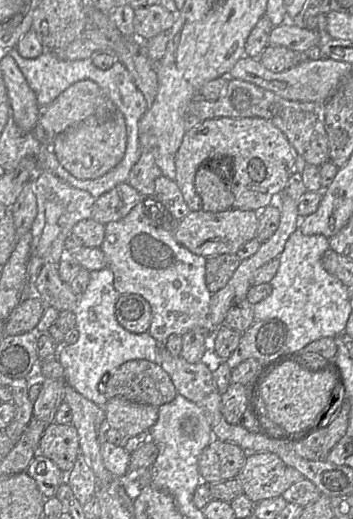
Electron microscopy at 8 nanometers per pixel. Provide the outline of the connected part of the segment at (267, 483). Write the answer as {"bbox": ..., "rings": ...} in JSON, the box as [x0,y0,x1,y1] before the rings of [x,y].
{"bbox":[236,452,305,503],"rings":[[[272,452],[248,453],[244,466],[236,479],[243,488],[243,494],[253,503],[281,496],[291,485],[305,478],[297,469],[285,464]]]}

